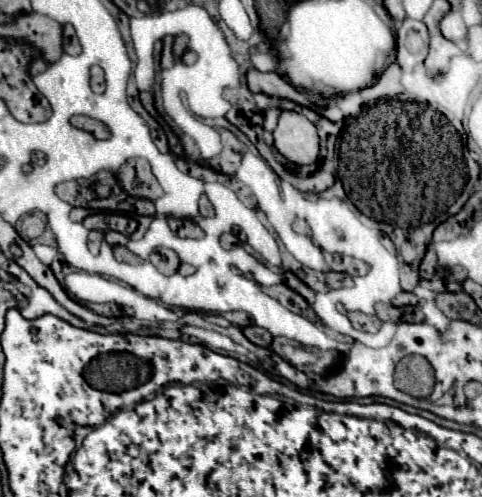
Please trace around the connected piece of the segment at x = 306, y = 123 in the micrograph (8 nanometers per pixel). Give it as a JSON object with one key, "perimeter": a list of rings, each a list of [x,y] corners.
{"perimeter":[[[282,112],[274,128],[274,146],[290,162],[302,166],[318,160],[318,132],[316,126],[298,112]]]}

